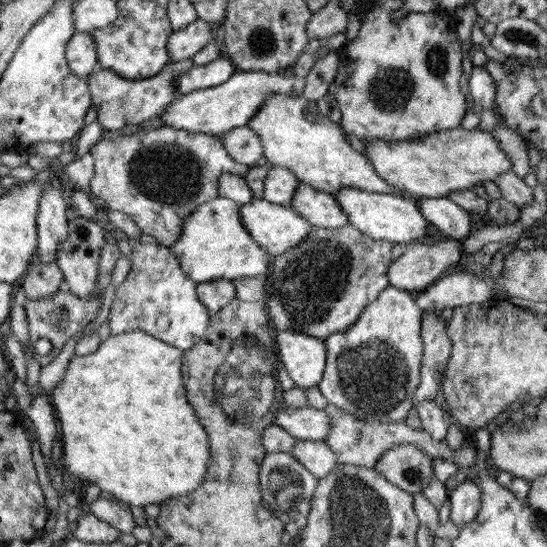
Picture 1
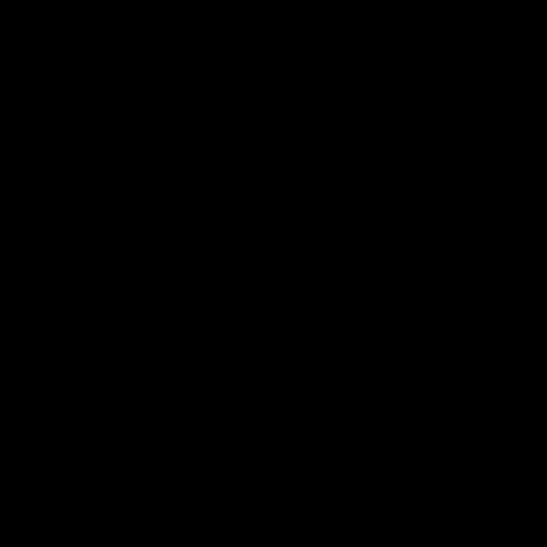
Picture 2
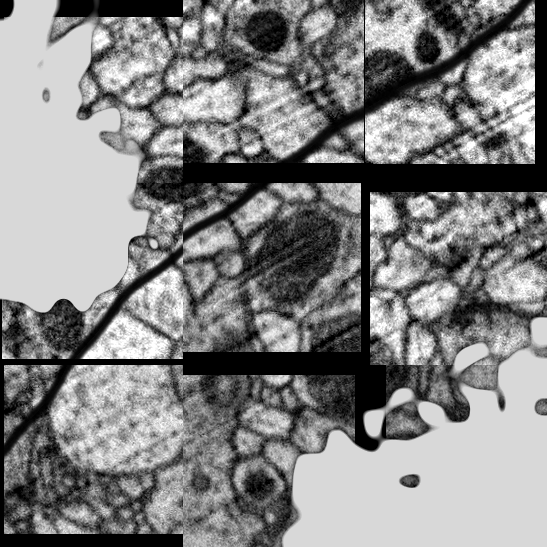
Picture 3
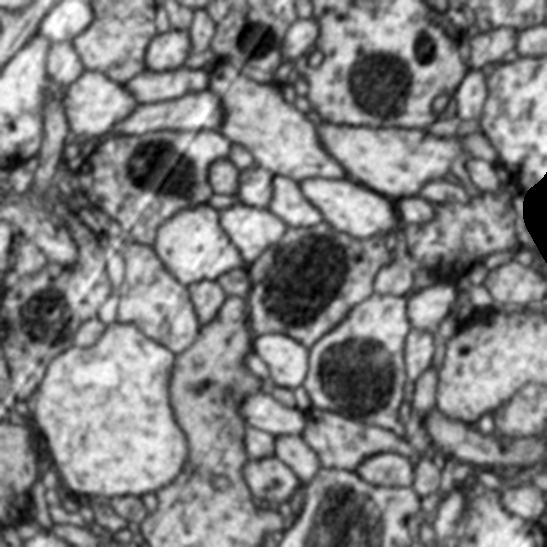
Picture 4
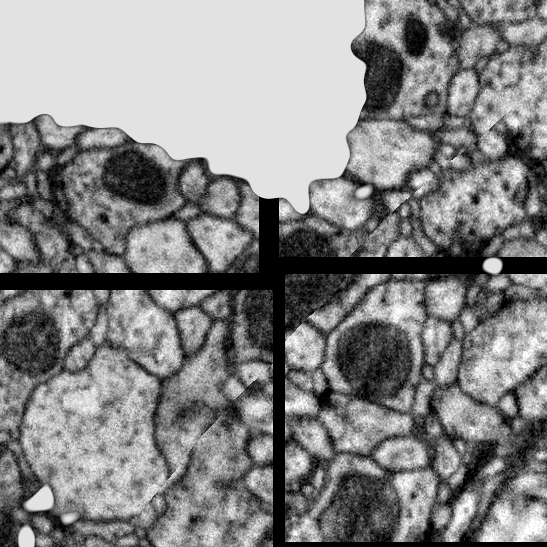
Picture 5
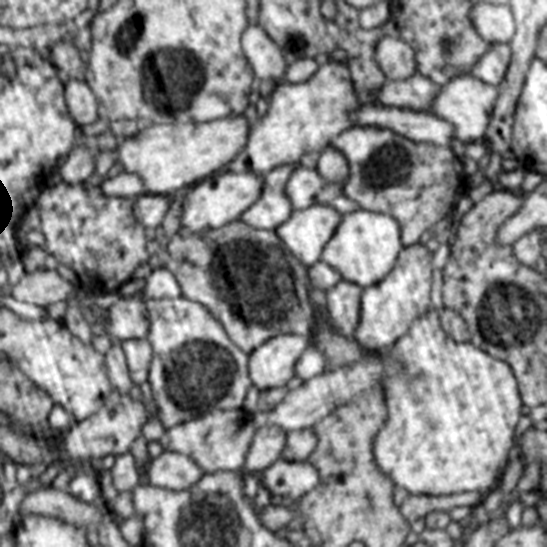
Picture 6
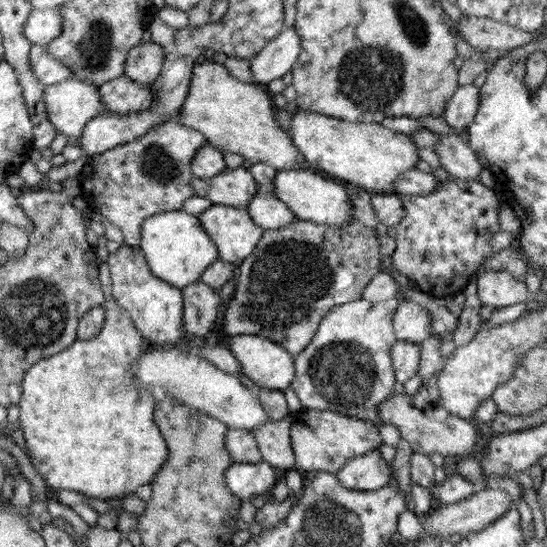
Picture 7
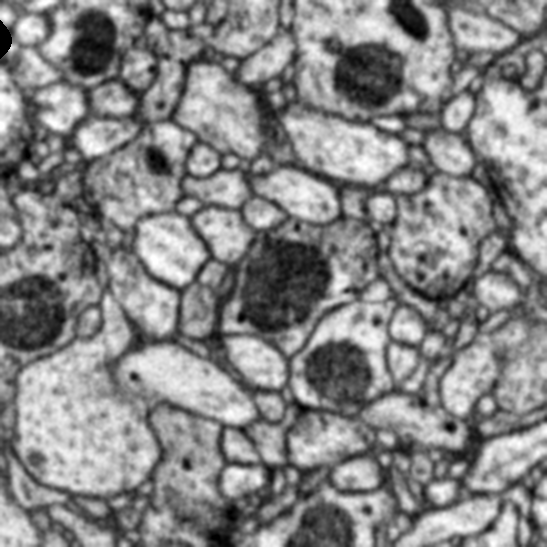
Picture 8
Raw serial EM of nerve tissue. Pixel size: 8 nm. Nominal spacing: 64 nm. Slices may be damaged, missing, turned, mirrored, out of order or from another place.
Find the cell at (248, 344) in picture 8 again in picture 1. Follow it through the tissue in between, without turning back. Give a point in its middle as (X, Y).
(304, 357)

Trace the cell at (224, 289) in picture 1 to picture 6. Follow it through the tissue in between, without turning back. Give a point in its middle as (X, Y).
(343, 299)

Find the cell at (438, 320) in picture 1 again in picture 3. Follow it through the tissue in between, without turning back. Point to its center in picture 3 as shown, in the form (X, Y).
(422, 343)

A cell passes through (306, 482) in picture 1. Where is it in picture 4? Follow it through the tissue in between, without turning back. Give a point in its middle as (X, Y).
(269, 478)

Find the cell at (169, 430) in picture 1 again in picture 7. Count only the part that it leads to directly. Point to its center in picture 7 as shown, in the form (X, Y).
(89, 429)

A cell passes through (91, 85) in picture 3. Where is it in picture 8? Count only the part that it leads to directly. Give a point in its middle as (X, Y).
(30, 68)

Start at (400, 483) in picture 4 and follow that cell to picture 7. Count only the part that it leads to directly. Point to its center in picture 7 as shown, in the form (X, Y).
(370, 472)

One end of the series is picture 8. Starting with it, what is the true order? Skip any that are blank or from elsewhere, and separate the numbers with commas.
8, 7, 6, 5, 4, 3, 1

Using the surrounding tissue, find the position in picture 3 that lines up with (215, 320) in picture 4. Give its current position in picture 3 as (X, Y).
(206, 300)

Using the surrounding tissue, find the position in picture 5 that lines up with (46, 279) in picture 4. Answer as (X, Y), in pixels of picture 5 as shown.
(35, 305)

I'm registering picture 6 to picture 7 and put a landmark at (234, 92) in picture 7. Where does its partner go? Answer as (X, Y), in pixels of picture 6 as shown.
(312, 92)

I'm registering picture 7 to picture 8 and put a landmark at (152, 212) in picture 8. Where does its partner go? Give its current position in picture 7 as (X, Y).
(152, 212)

